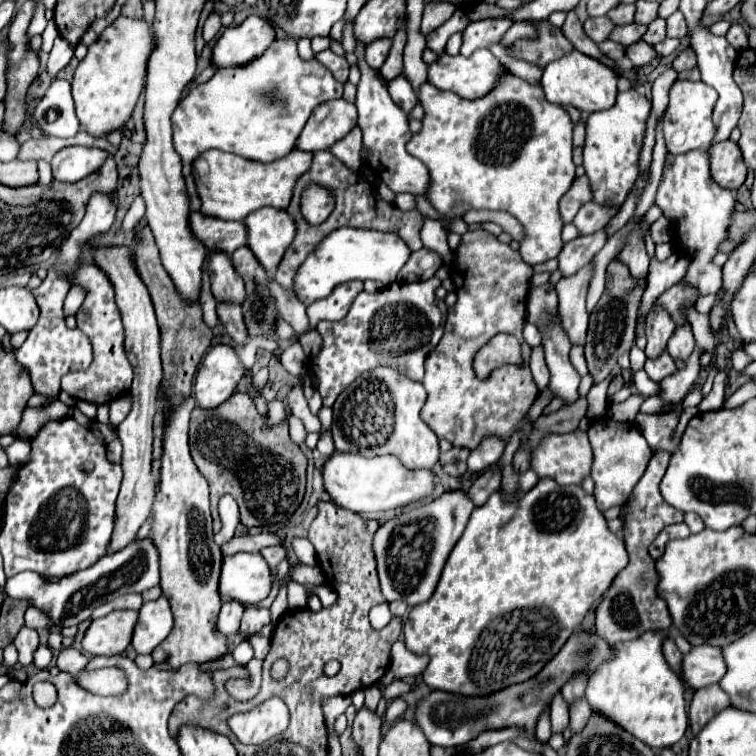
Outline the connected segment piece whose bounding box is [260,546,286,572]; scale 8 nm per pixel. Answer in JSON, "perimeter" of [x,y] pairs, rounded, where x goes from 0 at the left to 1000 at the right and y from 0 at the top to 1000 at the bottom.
{"perimeter":[[[357,722],[357,725],[349,725],[344,733],[347,733],[347,735],[349,735],[349,741],[357,746],[360,757],[362,757],[365,746],[368,746],[370,741],[376,741],[376,738],[378,738],[378,728],[376,728],[376,722]]]}

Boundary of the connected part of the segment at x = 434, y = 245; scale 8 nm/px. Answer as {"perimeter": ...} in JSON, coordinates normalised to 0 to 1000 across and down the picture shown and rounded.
{"perimeter":[[[569,288],[561,291],[561,299],[558,299],[558,323],[561,323],[561,328],[569,328],[569,331],[579,333],[587,341],[590,349],[598,347],[598,331],[593,328],[587,302],[585,302],[585,296],[579,291],[569,291]]]}

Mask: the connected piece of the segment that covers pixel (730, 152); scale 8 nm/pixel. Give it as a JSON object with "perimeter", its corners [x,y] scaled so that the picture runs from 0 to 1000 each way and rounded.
{"perimeter":[[[958,185],[942,190],[939,201],[939,233],[944,241],[960,251],[976,251],[987,238],[987,217],[976,190],[968,185]]]}

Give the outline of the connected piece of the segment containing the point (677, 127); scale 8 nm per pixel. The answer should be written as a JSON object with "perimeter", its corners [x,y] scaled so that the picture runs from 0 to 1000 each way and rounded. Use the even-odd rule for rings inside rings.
{"perimeter":[[[894,106],[886,116],[886,138],[881,143],[881,153],[876,161],[876,175],[881,185],[881,196],[886,204],[905,204],[921,196],[937,196],[944,185],[947,169],[942,161],[942,146],[947,138],[947,119],[931,108]],[[886,148],[886,156],[884,156]]]}

